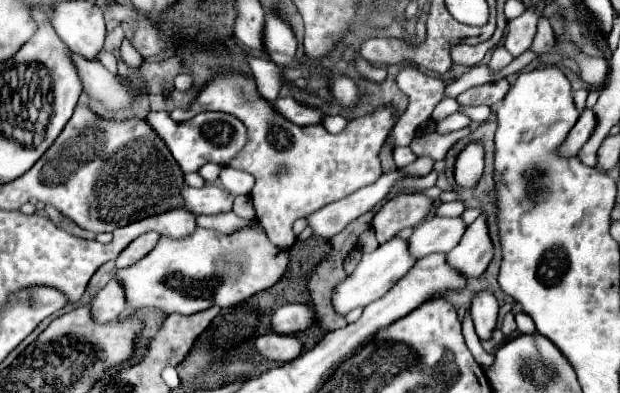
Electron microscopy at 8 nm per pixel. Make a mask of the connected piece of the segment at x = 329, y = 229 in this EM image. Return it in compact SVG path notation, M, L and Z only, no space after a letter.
M399 171L381 175L373 185L367 185L367 187L355 191L353 195L349 195L341 201L329 203L327 207L321 207L319 211L311 213L307 217L307 227L311 227L313 235L331 239L333 235L341 233L345 229L345 225L349 225L357 217L365 215L367 211L371 211L387 195L391 185L401 177L405 177L405 175L401 175Z

